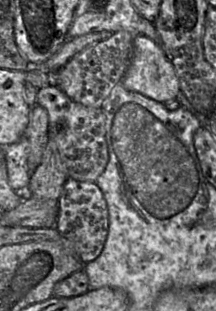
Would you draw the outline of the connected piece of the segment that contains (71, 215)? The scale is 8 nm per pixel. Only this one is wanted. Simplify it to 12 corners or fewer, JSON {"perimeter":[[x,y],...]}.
{"perimeter":[[67,178],[56,229],[84,264],[101,253],[108,209],[95,182]]}

